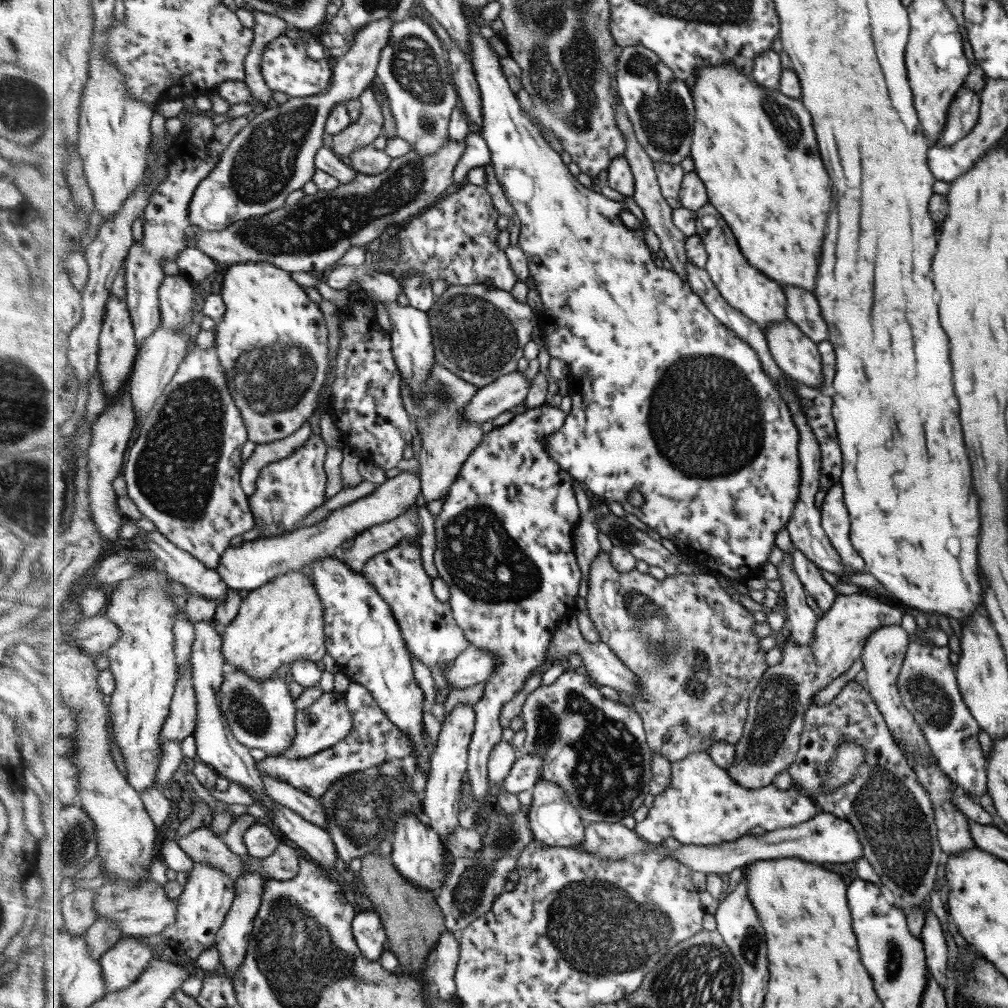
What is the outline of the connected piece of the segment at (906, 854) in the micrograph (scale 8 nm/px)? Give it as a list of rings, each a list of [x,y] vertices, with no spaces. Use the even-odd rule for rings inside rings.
[[[854,679],[849,680],[828,705],[810,706],[806,712],[806,730],[802,733],[798,759],[788,772],[815,799],[813,802],[820,812],[845,819],[855,828],[861,840],[862,857],[879,876],[891,904],[903,913],[916,906],[922,910],[924,925],[920,943],[924,948],[924,961],[929,976],[943,989],[947,982],[947,946],[937,917],[929,908],[929,893],[936,880],[935,868],[944,856],[936,837],[931,801],[917,783],[912,768],[903,760],[869,692],[865,692]],[[842,738],[862,746],[865,760],[857,768],[853,782],[823,794],[821,785],[825,783],[825,769]]]

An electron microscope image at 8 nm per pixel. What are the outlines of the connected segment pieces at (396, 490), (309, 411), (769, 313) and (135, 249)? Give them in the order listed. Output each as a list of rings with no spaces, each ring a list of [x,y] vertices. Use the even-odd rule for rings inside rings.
[[[400,472],[376,486],[371,494],[349,506],[330,512],[325,520],[313,526],[299,528],[293,533],[286,533],[279,537],[245,541],[237,547],[228,548],[221,558],[221,564],[215,570],[220,572],[229,589],[249,592],[270,584],[278,576],[290,572],[306,572],[315,561],[335,556],[339,548],[348,546],[360,532],[405,514],[416,505],[420,494],[422,494],[421,474]]]
[[[249,261],[229,265],[224,275],[224,282],[220,294],[223,297],[227,309],[223,321],[215,326],[214,348],[217,350],[219,360],[221,360],[224,371],[228,376],[231,394],[234,396],[236,405],[239,410],[241,410],[241,414],[245,419],[249,439],[256,445],[286,439],[292,434],[297,433],[301,427],[307,424],[309,417],[313,416],[313,413],[317,410],[319,390],[323,388],[323,382],[325,382],[325,378],[327,378],[327,368],[329,368],[329,344],[327,344],[327,342],[329,342],[329,332],[327,332],[327,324],[325,324],[325,318],[323,318],[323,312],[321,312],[319,306],[309,298],[309,294],[303,290],[303,287],[299,286],[299,284],[291,278],[291,274],[287,270],[282,270],[282,267],[275,266],[271,262]]]
[[[707,203],[696,213],[698,214],[696,234],[701,237],[708,252],[706,270],[725,301],[739,312],[743,312],[747,318],[755,320],[757,325],[764,330],[763,332],[767,332],[766,328],[775,321],[789,319],[787,316],[787,294],[784,288],[747,260],[736,236],[720,211],[713,204]],[[705,214],[715,216],[717,219],[716,226],[712,229],[705,228],[701,222],[701,218]]]
[[[208,114],[194,116],[188,127],[181,130],[167,151],[170,169],[165,180],[156,188],[143,214],[143,238],[135,241],[124,262],[126,278],[126,300],[134,320],[138,351],[143,340],[147,340],[163,322],[159,289],[165,281],[163,262],[177,258],[189,246],[187,230],[191,228],[190,204],[202,180],[219,164],[222,154],[231,141],[250,123],[251,116],[237,117],[232,121],[215,124]]]

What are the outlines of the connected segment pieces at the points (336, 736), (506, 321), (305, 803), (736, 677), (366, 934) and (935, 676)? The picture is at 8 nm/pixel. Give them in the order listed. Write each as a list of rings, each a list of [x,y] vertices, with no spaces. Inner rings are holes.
[[[331,691],[322,694],[312,705],[298,711],[296,727],[298,730],[293,746],[285,751],[285,758],[301,760],[309,758],[329,747],[339,744],[352,731],[354,712],[349,708],[345,693]]]
[[[483,284],[471,286],[453,286],[436,298],[435,305],[427,313],[430,316],[431,326],[434,330],[435,358],[441,366],[445,366],[482,389],[489,386],[506,374],[517,371],[517,362],[524,358],[526,345],[533,341],[531,332],[535,326],[544,321],[531,306],[519,302],[511,291],[484,286]]]
[[[265,775],[263,780],[267,795],[271,795],[273,801],[291,808],[307,821],[327,830],[326,808],[319,804],[315,797],[307,795],[287,782],[277,781],[269,775]]]
[[[600,550],[591,562],[589,571],[590,581],[586,601],[590,617],[601,634],[601,641],[608,644],[615,651],[615,654],[635,673],[636,680],[640,684],[640,690],[642,690],[642,697],[633,700],[633,705],[644,720],[648,743],[652,751],[661,753],[673,764],[683,761],[693,753],[706,752],[716,740],[724,740],[736,745],[741,740],[748,721],[750,698],[759,686],[767,669],[770,668],[767,664],[767,651],[763,651],[763,648],[759,646],[761,638],[753,632],[757,622],[755,622],[755,616],[751,614],[751,611],[747,610],[743,604],[739,604],[733,596],[727,594],[721,588],[719,580],[713,575],[707,575],[707,573],[677,573],[676,575],[668,575],[665,580],[659,580],[649,573],[643,574],[636,569],[633,569],[631,573],[623,573],[613,566],[610,552],[603,553]]]
[[[375,908],[359,911],[354,918],[353,931],[362,953],[372,961],[380,960],[388,936],[378,911]]]
[[[909,641],[904,659],[896,678],[896,687],[901,699],[901,704],[911,713],[913,720],[919,725],[921,734],[926,738],[929,752],[937,762],[937,767],[957,787],[963,789],[963,793],[977,802],[981,795],[986,792],[986,771],[987,764],[983,757],[983,750],[977,741],[977,733],[980,726],[971,716],[965,706],[961,693],[956,685],[955,665],[947,658],[946,648],[935,648],[927,645],[915,644]]]

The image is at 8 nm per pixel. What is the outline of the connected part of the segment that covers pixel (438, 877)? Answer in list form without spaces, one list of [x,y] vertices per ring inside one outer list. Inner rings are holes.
[[[415,812],[403,814],[397,819],[391,856],[395,866],[412,882],[411,884],[437,893],[448,874],[446,849],[440,835],[431,826],[421,822]]]

